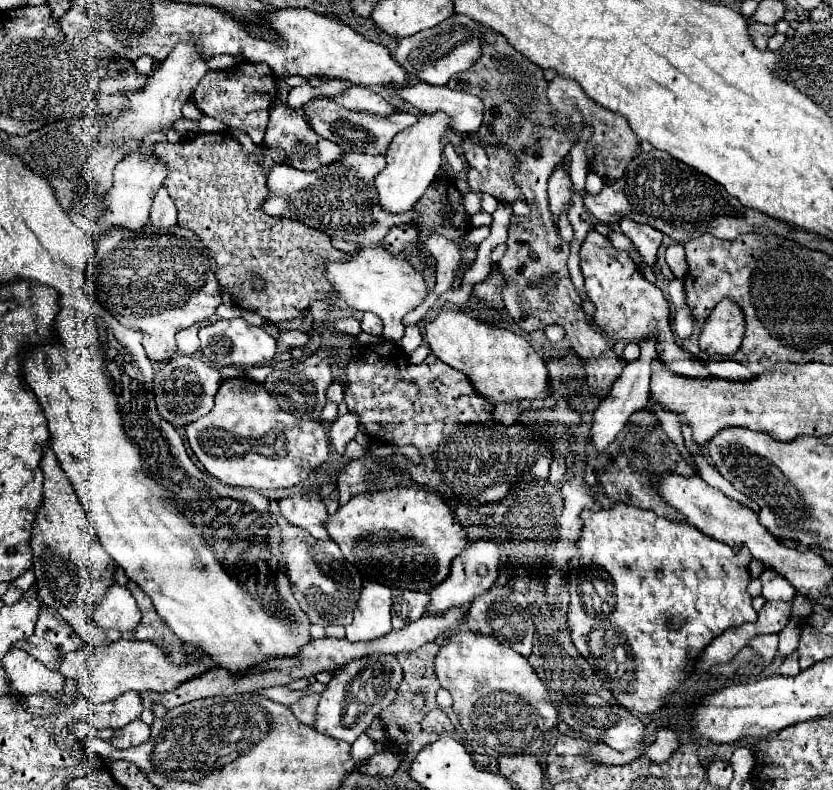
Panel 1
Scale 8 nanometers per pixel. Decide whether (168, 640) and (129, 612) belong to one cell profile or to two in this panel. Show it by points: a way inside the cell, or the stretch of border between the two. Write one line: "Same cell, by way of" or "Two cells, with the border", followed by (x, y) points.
Two cells, with the border (126, 586), (136, 599), (142, 613), (140, 625), (134, 632)

